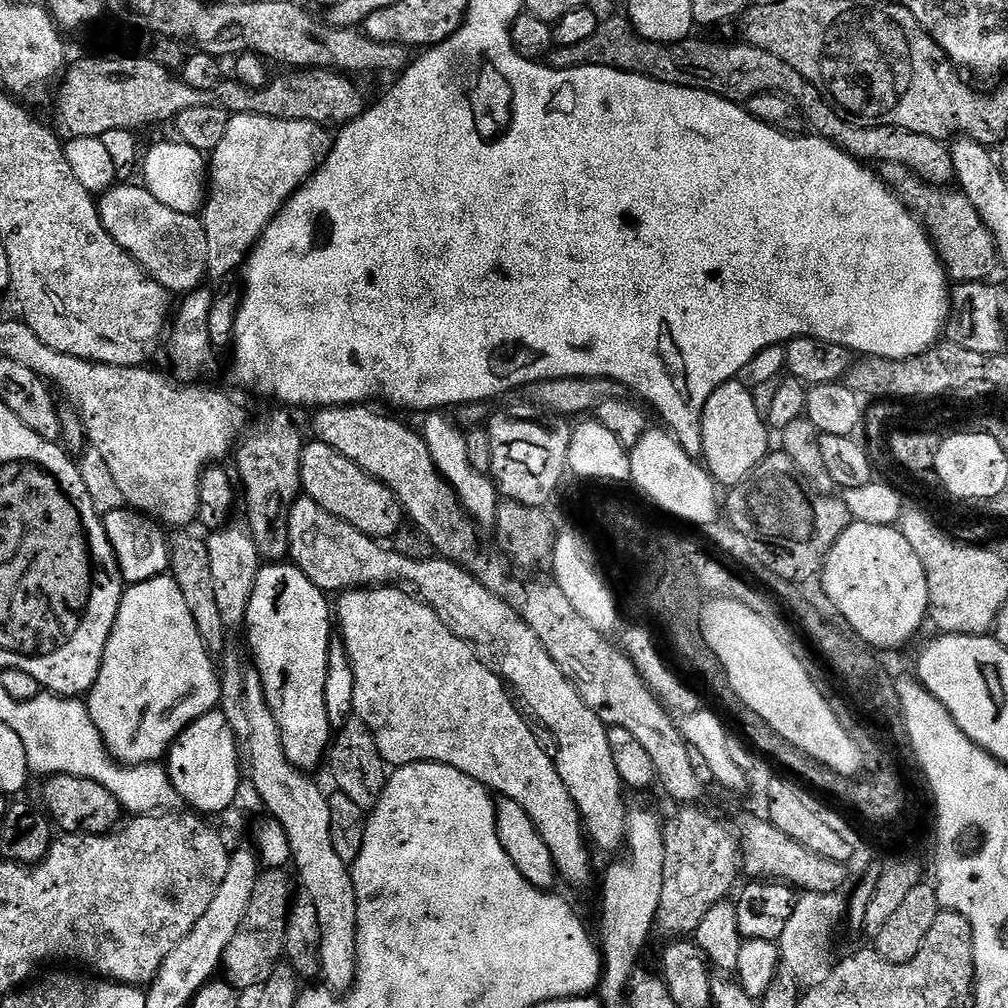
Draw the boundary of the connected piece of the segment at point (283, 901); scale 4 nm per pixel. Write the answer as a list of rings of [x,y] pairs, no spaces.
[[[284,870],[261,871],[256,883],[256,893],[248,907],[248,916],[241,922],[238,934],[234,934],[234,938],[226,946],[222,972],[223,975],[228,975],[225,976],[227,983],[237,990],[259,989],[285,959],[288,946],[286,926],[294,895],[293,877],[288,877],[286,873]]]

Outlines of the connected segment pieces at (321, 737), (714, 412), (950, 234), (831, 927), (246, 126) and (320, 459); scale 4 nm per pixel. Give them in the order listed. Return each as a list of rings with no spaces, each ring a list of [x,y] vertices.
[[[268,562],[261,567],[258,578],[254,582],[254,594],[250,598],[250,606],[246,610],[246,633],[248,632],[248,640],[252,643],[252,652],[256,655],[255,671],[260,673],[262,678],[262,690],[266,694],[266,702],[270,706],[270,710],[274,710],[274,718],[278,718],[278,730],[282,730],[282,750],[286,750],[286,758],[290,758],[290,762],[295,768],[309,774],[315,773],[315,768],[319,766],[328,755],[328,749],[334,739],[334,729],[330,726],[330,718],[326,716],[326,670],[328,669],[328,651],[334,639],[334,612],[328,608],[329,597],[318,586],[314,586],[314,582],[310,582],[310,578],[306,578],[306,574],[302,574],[302,570],[291,562]]]
[[[734,379],[718,386],[718,390],[710,394],[706,410],[702,410],[702,464],[717,485],[725,489],[741,484],[770,454],[766,416],[752,396],[755,396],[753,389]]]
[[[898,162],[881,164],[878,175],[913,213],[924,226],[924,231],[932,239],[932,244],[944,264],[949,281],[956,284],[987,281],[988,276],[998,265],[996,239],[990,229],[984,225],[978,210],[974,210],[970,198],[952,186],[941,186],[926,182],[918,174],[911,172]]]
[[[834,892],[803,893],[796,901],[794,914],[790,914],[790,922],[786,922],[786,930],[782,930],[778,943],[783,967],[790,969],[798,984],[805,989],[816,988],[830,978],[834,967],[832,943],[836,940],[840,924],[842,928],[846,920],[846,900],[842,897]]]
[[[236,114],[229,119],[226,138],[222,138],[219,146],[210,153],[210,187],[202,209],[211,279],[224,280],[243,269],[249,252],[260,241],[260,235],[272,219],[283,210],[284,203],[315,174],[321,160],[330,154],[333,139],[333,133],[325,125],[314,122],[275,120],[250,114]]]
[[[318,439],[305,443],[302,450],[300,487],[303,495],[318,502],[322,510],[330,510],[334,518],[350,522],[350,526],[362,530],[362,534],[371,536],[373,540],[387,541],[396,535],[406,520],[404,507],[400,505],[394,490],[366,474],[366,470],[350,462],[350,458],[338,454],[338,450],[326,446]]]

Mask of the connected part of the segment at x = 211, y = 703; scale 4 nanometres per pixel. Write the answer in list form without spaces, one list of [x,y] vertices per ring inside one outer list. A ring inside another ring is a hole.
[[[165,574],[155,576],[146,582],[125,587],[124,597],[118,606],[118,618],[114,622],[114,630],[106,642],[106,650],[102,654],[102,666],[98,670],[98,678],[92,689],[86,694],[86,703],[90,710],[90,718],[94,718],[94,726],[98,726],[98,734],[102,742],[108,748],[108,753],[116,759],[119,764],[131,766],[134,764],[155,764],[167,757],[172,743],[179,738],[186,729],[198,718],[202,718],[208,712],[217,711],[220,702],[220,673],[214,658],[208,652],[208,647],[202,642],[202,634],[198,634],[198,626],[194,626],[194,614],[190,614],[189,608],[182,594],[178,590],[178,582],[171,575]]]

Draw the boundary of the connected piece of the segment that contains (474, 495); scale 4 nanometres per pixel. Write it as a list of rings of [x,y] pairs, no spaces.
[[[440,410],[427,413],[423,420],[422,435],[430,454],[434,458],[434,466],[438,466],[440,475],[454,489],[465,512],[477,525],[495,525],[498,489],[485,473],[474,470],[474,465],[470,462],[470,453],[466,450],[468,437],[465,429],[453,417],[452,421],[448,414]]]

